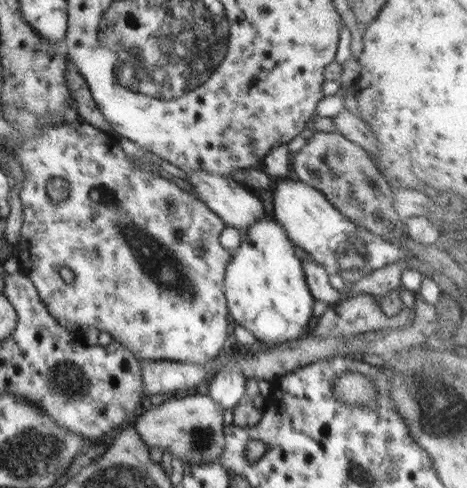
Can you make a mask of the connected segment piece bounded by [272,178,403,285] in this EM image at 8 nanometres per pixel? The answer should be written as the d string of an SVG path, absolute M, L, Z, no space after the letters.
M274 179L272 191L275 219L286 229L286 234L290 241L295 246L301 247L307 253L310 253L313 260L324 266L329 273L340 274L347 285L368 276L372 271L378 270L378 268L396 263L403 256L403 251L398 245L384 241L376 235L373 236L371 231L364 230L362 226L355 226L352 220L339 210L336 210L335 206L332 206L332 203L326 198L324 193L302 182L300 179Z

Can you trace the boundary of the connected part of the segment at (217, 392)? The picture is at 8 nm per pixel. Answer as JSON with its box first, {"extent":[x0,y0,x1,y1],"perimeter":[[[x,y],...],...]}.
{"extent":[209,362,246,410],"perimeter":[[[228,362],[222,370],[211,375],[209,395],[218,406],[228,410],[246,399],[246,381],[238,364]]]}

